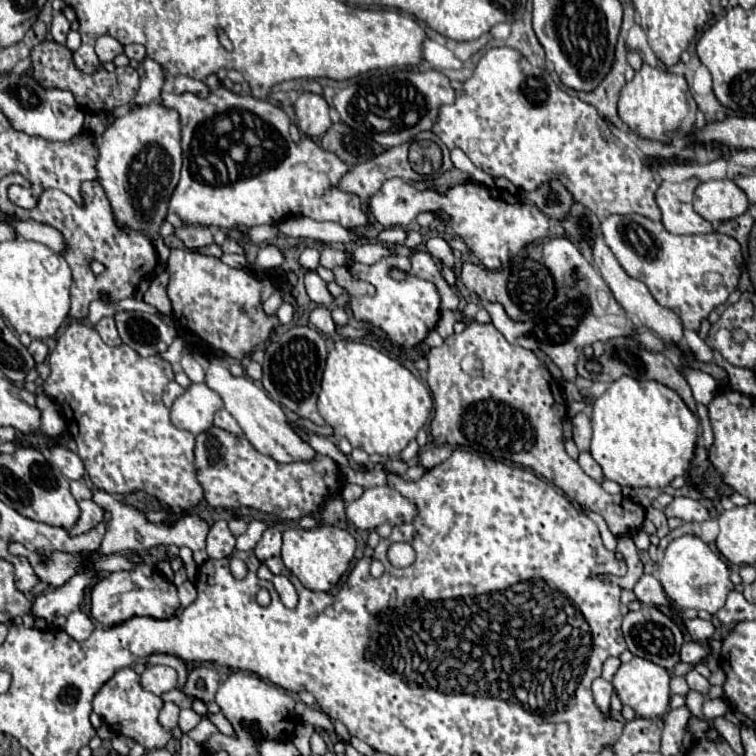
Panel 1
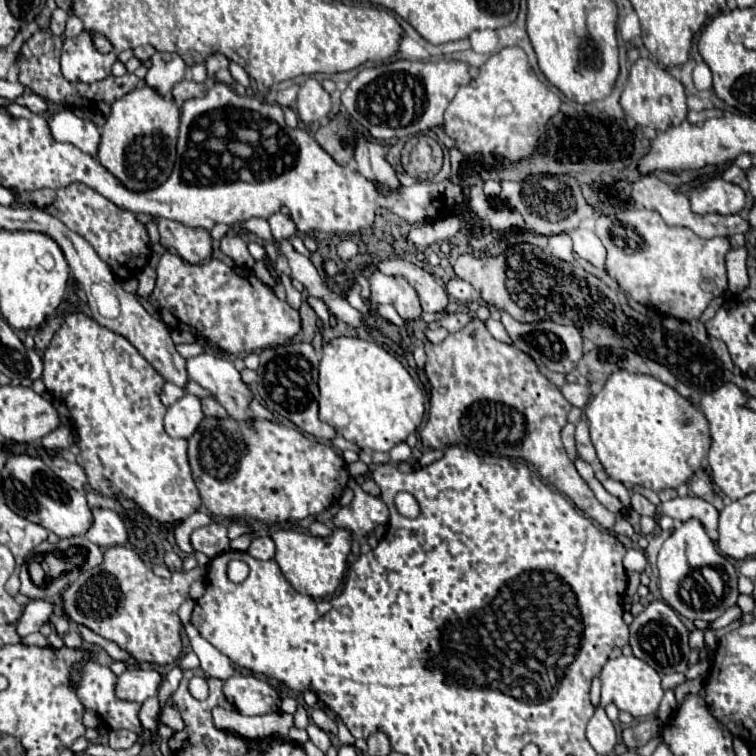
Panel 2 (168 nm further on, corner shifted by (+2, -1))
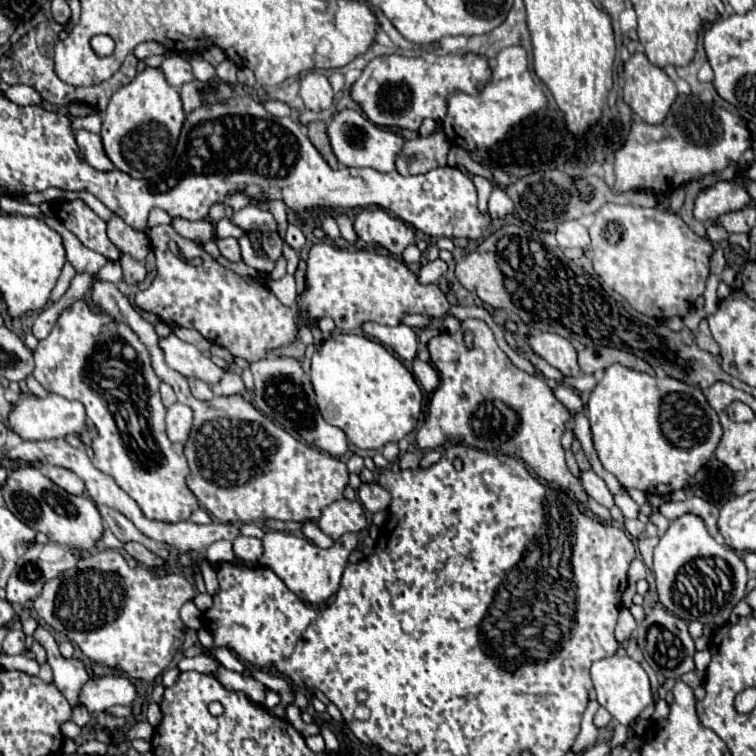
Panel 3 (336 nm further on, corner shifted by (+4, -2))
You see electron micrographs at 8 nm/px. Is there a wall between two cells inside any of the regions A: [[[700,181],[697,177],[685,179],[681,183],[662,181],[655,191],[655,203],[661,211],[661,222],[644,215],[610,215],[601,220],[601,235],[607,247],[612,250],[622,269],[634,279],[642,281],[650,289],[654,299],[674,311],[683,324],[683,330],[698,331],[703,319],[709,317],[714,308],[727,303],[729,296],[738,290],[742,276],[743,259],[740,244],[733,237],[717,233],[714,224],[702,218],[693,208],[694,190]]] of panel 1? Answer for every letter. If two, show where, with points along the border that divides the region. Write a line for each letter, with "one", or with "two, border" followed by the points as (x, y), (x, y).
A: two, border (661, 222), (674, 234), (703, 233), (715, 230)

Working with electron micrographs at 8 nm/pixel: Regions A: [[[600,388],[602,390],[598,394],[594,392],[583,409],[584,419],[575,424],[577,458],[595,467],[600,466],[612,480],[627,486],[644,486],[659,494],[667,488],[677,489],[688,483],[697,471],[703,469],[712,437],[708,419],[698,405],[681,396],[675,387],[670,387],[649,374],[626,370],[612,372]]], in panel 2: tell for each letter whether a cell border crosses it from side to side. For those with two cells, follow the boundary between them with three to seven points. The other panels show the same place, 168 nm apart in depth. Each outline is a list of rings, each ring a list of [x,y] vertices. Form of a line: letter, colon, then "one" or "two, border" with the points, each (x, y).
A: two, border (583, 419), (588, 424), (589, 437), (595, 450), (598, 465)

